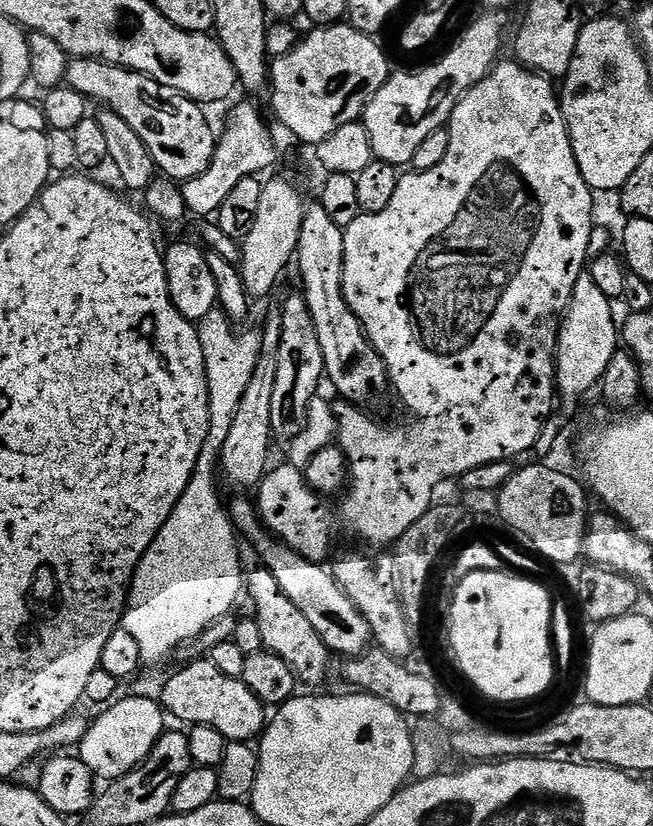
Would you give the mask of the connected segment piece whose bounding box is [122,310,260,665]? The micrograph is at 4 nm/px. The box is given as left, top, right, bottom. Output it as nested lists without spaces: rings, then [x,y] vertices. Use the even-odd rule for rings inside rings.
[[[213,310],[210,314],[206,314],[204,320],[199,321],[198,331],[200,333],[200,342],[202,344],[202,354],[204,355],[204,365],[206,366],[206,382],[208,383],[208,405],[210,406],[210,426],[206,434],[206,442],[202,446],[202,454],[196,463],[196,473],[192,475],[192,481],[186,486],[186,490],[182,494],[182,498],[178,498],[178,502],[174,506],[174,510],[170,514],[170,518],[166,518],[166,522],[162,526],[162,530],[158,530],[158,534],[154,538],[154,542],[150,542],[150,546],[146,550],[146,554],[138,562],[136,571],[132,574],[132,586],[128,589],[128,602],[122,617],[122,626],[132,635],[138,642],[138,650],[142,650],[142,661],[145,665],[160,664],[172,651],[183,649],[189,640],[194,639],[198,634],[202,634],[202,630],[206,630],[218,618],[229,615],[233,611],[232,607],[236,604],[236,599],[242,596],[246,588],[246,572],[240,569],[240,548],[236,545],[238,541],[238,533],[230,519],[229,513],[220,505],[220,496],[216,493],[216,480],[218,484],[218,465],[220,462],[220,451],[226,442],[226,434],[230,434],[230,422],[234,422],[234,410],[238,410],[238,402],[242,402],[242,394],[246,394],[246,386],[250,386],[250,374],[254,374],[254,366],[256,361],[260,359],[260,337],[254,331],[252,332],[235,332],[231,323],[226,322],[223,312]]]

